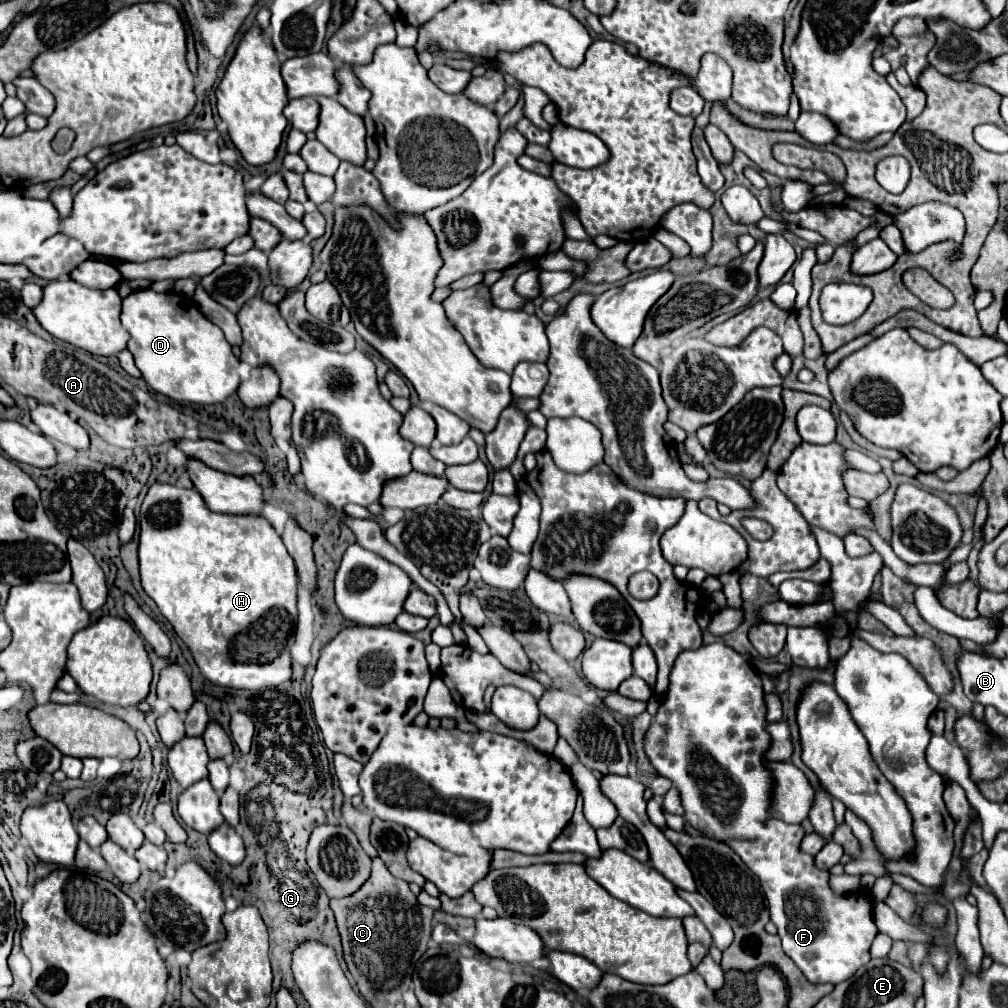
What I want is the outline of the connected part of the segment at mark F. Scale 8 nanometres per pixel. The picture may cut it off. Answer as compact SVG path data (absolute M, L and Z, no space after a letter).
M768 818L764 822L762 836L756 840L726 840L726 844L744 860L744 864L760 878L762 890L768 898L770 920L778 928L778 936L782 938L784 952L794 960L794 964L802 970L802 974L810 982L832 982L840 984L848 980L858 968L868 964L870 960L870 946L878 928L872 920L872 896L866 890L838 896L830 888L830 872L820 870L814 864L814 856L804 854L800 850L800 842L804 838L802 824L786 824L776 818Z

